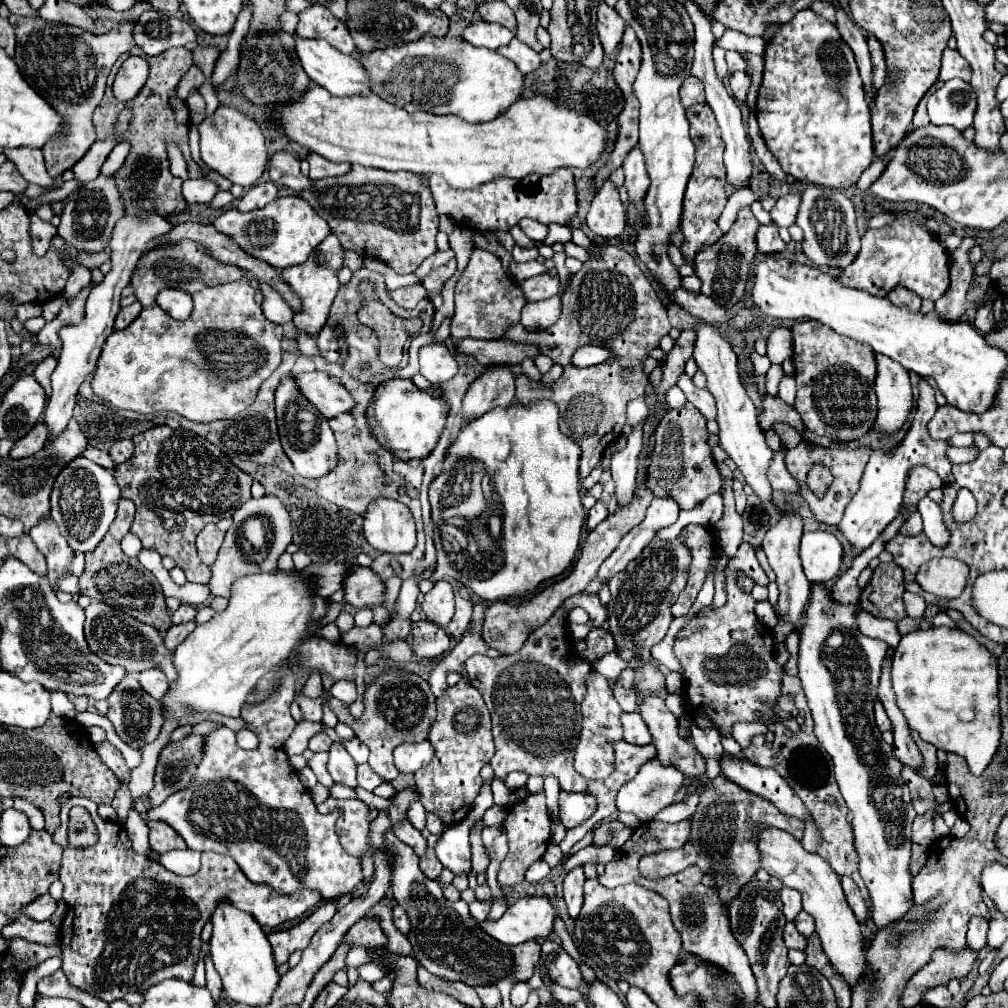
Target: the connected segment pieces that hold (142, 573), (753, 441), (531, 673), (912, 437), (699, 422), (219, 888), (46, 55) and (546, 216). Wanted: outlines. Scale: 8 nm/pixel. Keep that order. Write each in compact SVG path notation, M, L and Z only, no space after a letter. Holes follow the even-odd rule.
M121 499L117 517L115 517L113 525L109 527L107 535L103 537L103 541L99 543L97 549L93 549L91 553L85 555L87 565L85 565L83 575L79 577L79 593L87 595L95 601L103 601L139 621L155 627L159 633L165 633L173 623L169 619L169 611L167 611L165 599L161 595L161 585L157 583L153 573L149 573L145 567L139 565L139 561L129 561L125 557L125 553L121 551L121 539L129 533L133 515L135 515L135 505L127 499Z
M697 323L695 325L695 351L693 359L697 361L699 369L707 377L707 389L717 401L717 423L719 423L719 445L725 449L725 453L735 461L735 465L741 469L745 483L755 491L755 495L763 503L771 503L771 483L767 481L767 471L773 461L773 449L765 443L765 433L757 425L757 409L753 401L749 399L741 379L739 379L739 365L737 355L733 353L727 339L721 335L719 329Z
M579 593L563 601L563 605L555 611L555 615L539 629L535 629L519 653L513 655L501 655L501 657L487 657L487 655L473 655L467 659L467 671L471 675L471 685L479 689L479 693L485 699L485 705L493 719L493 739L495 739L495 755L489 761L489 765L495 771L495 777L503 779L511 771L523 771L529 777L531 775L553 775L559 779L559 785L563 791L591 791L597 797L597 813L589 817L585 823L573 829L573 835L565 835L565 839L559 843L561 851L567 853L587 831L595 827L601 819L609 817L617 811L615 807L615 795L619 787L625 783L625 779L631 779L639 767L657 755L655 747L645 745L629 745L625 741L615 741L615 771L609 779L595 781L581 777L573 767L573 749L579 741L581 731L581 715L579 705L583 701L583 677L587 671L591 671L591 663L585 659L577 659L577 653L573 651L573 639L567 631L567 611L583 607L590 618L594 620L596 627L608 619L609 609L599 601L597 595Z
M921 379L917 409L915 409L913 425L911 425L907 437L895 449L895 453L877 451L877 453L871 455L871 459L869 459L869 463L865 467L865 473L861 477L861 487L859 487L859 491L855 493L855 497L851 499L851 503L845 509L845 515L843 515L841 523L839 523L839 529L847 537L847 541L855 547L857 555L863 549L867 549L877 539L877 535L897 517L899 507L903 503L903 495L905 495L905 481L907 481L909 471L913 467L917 467L917 465L929 467L929 469L937 471L941 477L945 477L953 467L953 463L945 455L951 445L945 445L945 441L933 439L929 435L929 429L927 429L927 423L931 421L931 417L935 415L935 409L937 409L933 393L935 393L935 389Z
M689 403L681 409L667 411L655 429L655 447L651 451L651 465L647 473L647 489L653 497L671 497L681 509L687 509L721 489L721 475L711 449L707 449L707 435L705 417Z
M71 797L61 807L61 827L53 833L53 841L63 847L63 859L61 859L61 871L59 881L63 883L63 901L67 903L67 915L59 929L61 939L61 959L63 959L63 973L71 981L71 985L81 987L107 1003L121 999L129 991L145 991L147 987L171 979L181 977L191 981L195 965L199 961L199 947L201 947L201 929L209 921L215 903L219 899L229 899L235 907L251 913L261 927L275 929L283 923L291 923L299 919L303 913L313 909L315 905L323 903L323 897L319 891L313 889L299 889L291 895L279 893L273 887L267 887L267 883L253 883L249 881L239 865L219 853L203 853L201 857L201 869L197 875L183 877L183 883L179 883L179 875L171 873L157 861L149 861L149 857L141 857L131 849L131 841L127 837L127 831L123 825L115 821L105 821L97 813L97 803L85 797ZM75 805L83 805L99 831L99 841L93 847L87 849L75 849L67 845L67 831L69 809Z
M9 15L9 23L15 27L17 51L15 63L23 79L35 89L43 91L43 99L61 115L63 131L47 141L43 147L43 157L47 173L51 177L61 175L65 169L73 167L93 145L95 127L91 115L101 103L107 75L119 55L129 53L135 47L131 37L133 23L119 25L105 35L93 35L79 27L51 23L41 17L17 17Z
M561 167L551 175L527 175L523 179L497 177L475 189L451 189L441 175L431 175L429 189L433 193L437 213L445 213L459 225L485 233L493 229L507 231L511 225L517 225L523 217L535 219L539 223L567 225L577 213L573 173L569 167Z

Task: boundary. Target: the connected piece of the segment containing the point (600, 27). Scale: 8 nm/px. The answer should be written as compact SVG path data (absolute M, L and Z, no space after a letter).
M601 1L597 7L597 33L605 53L615 51L615 47L623 37L623 31L625 31L625 21L621 19L621 15L605 1Z

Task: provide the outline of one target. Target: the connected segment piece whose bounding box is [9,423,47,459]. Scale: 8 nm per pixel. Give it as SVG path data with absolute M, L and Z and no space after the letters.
M35 425L25 437L17 439L13 443L13 449L9 453L9 459L23 459L23 457L31 457L33 453L37 453L47 441L47 429L41 425Z

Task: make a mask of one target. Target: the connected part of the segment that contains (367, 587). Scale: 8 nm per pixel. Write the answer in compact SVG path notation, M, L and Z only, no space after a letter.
M355 567L355 571L347 575L345 601L355 609L379 607L385 601L385 581L369 567Z

